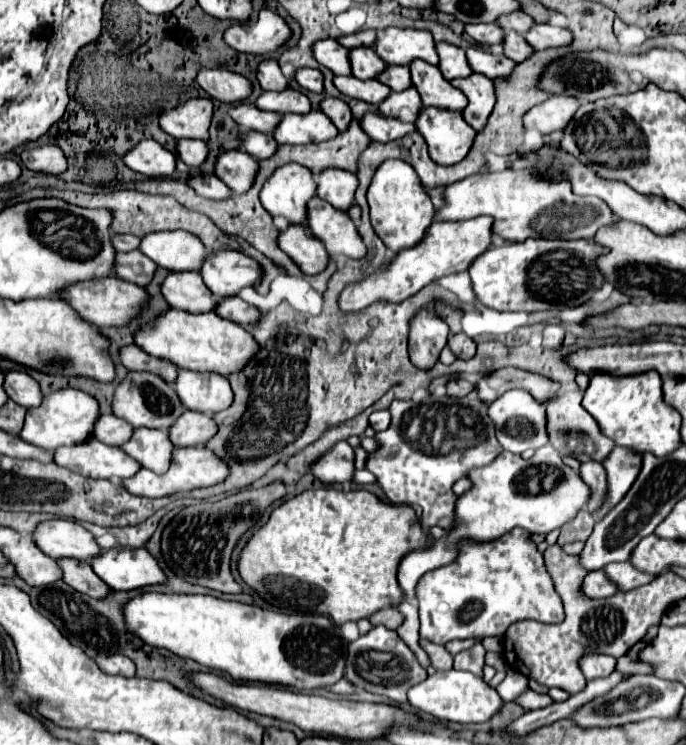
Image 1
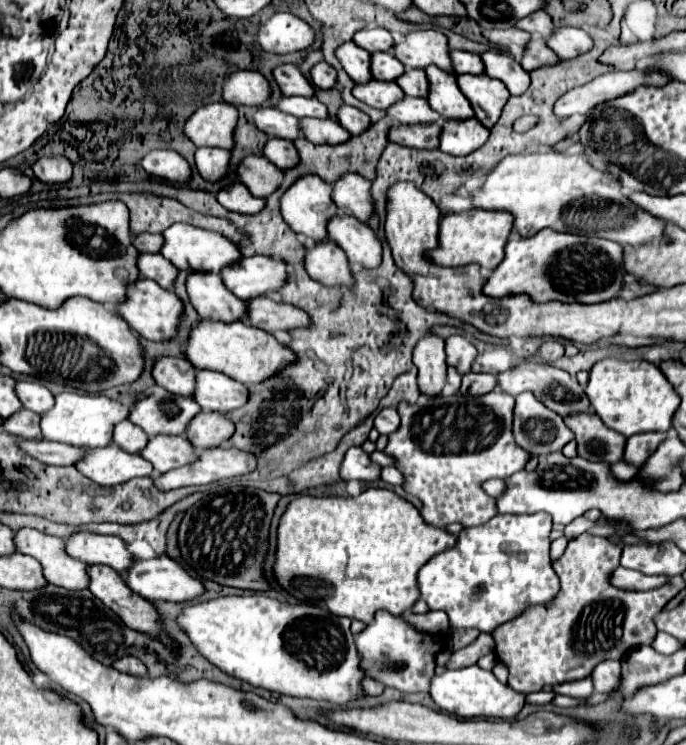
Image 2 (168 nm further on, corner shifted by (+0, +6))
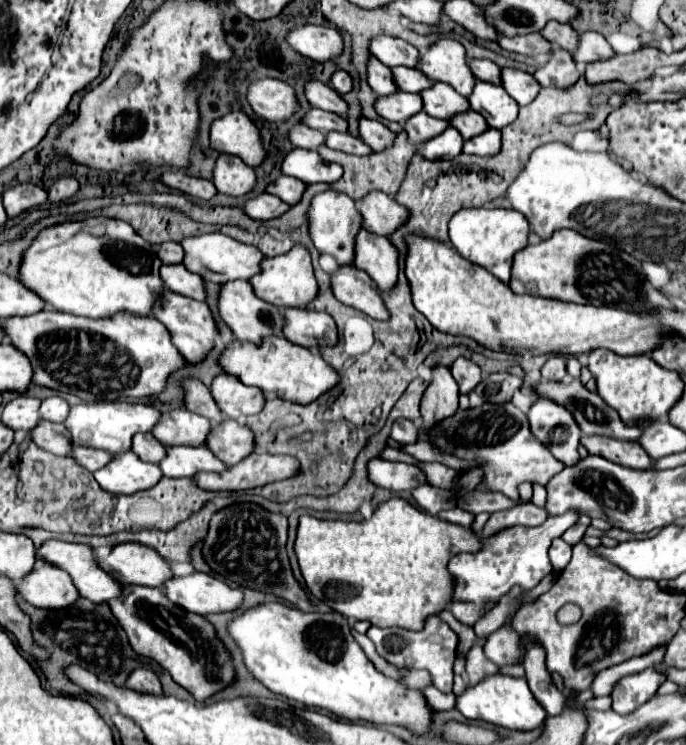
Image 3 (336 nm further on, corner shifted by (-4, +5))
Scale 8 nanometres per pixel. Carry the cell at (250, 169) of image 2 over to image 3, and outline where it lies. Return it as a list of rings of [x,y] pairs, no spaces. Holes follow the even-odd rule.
[[[280,176],[274,184],[268,186],[270,194],[278,196],[280,200],[284,200],[290,206],[300,202],[304,190],[306,190],[306,184],[302,180],[298,180],[298,178],[290,178],[290,176]]]

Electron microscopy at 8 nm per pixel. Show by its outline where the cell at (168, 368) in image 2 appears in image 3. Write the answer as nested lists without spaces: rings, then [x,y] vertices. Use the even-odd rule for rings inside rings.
[[[200,380],[184,382],[184,404],[190,412],[198,412],[200,416],[206,416],[212,424],[220,424],[224,420],[222,412],[218,412],[218,406],[214,404],[210,390]]]

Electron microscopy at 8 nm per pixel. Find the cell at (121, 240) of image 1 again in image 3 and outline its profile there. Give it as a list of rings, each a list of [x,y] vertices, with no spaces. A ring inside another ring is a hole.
[[[166,242],[156,246],[158,256],[164,264],[182,264],[184,260],[184,248],[178,242]]]

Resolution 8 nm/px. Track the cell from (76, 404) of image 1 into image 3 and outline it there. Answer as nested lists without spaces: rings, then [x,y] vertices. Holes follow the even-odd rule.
[[[94,402],[94,404],[80,404],[72,406],[66,426],[72,432],[72,442],[76,446],[90,446],[100,448],[110,454],[128,452],[132,444],[132,436],[136,432],[152,432],[154,424],[158,422],[160,412],[152,406],[142,402]]]

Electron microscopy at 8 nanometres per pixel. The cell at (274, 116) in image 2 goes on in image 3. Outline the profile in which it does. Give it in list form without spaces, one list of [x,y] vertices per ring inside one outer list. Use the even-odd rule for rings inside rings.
[[[296,124],[290,130],[290,142],[296,148],[306,148],[306,150],[318,150],[324,144],[326,136],[314,128],[308,128],[304,124]]]

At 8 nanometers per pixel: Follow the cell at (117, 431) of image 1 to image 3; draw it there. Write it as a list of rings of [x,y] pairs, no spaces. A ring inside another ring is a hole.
[[[136,434],[134,442],[132,442],[132,452],[140,460],[152,462],[152,464],[158,464],[162,460],[162,456],[166,456],[166,448],[162,444],[158,444],[158,440],[152,434]]]

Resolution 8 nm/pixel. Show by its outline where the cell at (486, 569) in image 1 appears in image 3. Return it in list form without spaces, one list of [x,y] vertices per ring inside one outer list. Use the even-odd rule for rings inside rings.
[[[566,512],[562,516],[548,516],[548,520],[538,528],[510,528],[504,530],[492,538],[484,538],[484,546],[480,552],[474,554],[456,554],[448,570],[452,572],[456,580],[454,600],[470,600],[470,602],[488,602],[498,600],[502,594],[506,594],[514,584],[520,584],[520,588],[530,590],[538,586],[538,582],[554,572],[552,562],[548,558],[548,548],[554,536],[562,536],[568,528],[572,528],[578,522],[580,512]]]

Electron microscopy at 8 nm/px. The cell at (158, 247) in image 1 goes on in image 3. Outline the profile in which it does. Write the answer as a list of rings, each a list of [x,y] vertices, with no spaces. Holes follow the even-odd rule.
[[[202,234],[196,238],[186,238],[182,240],[182,246],[186,250],[184,266],[190,272],[200,274],[208,282],[224,284],[230,280],[248,280],[250,276],[256,276],[260,272],[260,262],[264,260],[264,254],[256,246],[236,242],[224,234]]]

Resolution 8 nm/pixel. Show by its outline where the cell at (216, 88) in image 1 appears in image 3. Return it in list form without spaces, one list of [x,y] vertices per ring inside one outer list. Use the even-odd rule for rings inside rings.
[[[264,78],[250,84],[248,102],[260,118],[276,124],[292,118],[298,110],[298,98],[294,88],[274,78]]]

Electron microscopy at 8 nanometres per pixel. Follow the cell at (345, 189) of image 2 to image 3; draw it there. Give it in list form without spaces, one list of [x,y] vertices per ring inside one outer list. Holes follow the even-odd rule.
[[[370,192],[360,202],[358,210],[364,218],[362,228],[378,236],[390,236],[410,218],[408,208],[400,206],[394,198],[384,192]]]

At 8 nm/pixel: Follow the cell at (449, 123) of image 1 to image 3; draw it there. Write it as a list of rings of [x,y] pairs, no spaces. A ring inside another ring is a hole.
[[[486,130],[484,134],[472,138],[472,140],[466,140],[464,142],[464,154],[476,154],[476,156],[496,156],[498,154],[498,148],[502,146],[502,140],[500,140],[500,130]]]

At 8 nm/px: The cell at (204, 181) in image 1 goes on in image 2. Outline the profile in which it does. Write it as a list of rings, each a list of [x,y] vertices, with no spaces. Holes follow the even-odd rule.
[[[230,183],[230,185],[226,185],[224,189],[218,191],[218,203],[224,205],[226,209],[230,209],[230,211],[252,215],[252,213],[258,213],[264,207],[266,199],[252,197],[250,191],[242,183]]]

